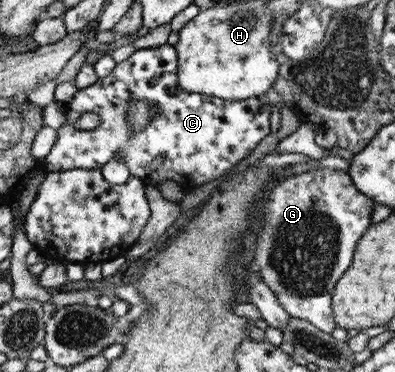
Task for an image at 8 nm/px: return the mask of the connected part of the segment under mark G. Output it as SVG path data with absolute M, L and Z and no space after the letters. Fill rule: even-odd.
M318 168L288 177L270 189L264 200L259 200L257 209L264 228L260 228L256 236L256 271L290 317L306 320L318 330L332 334L337 327L332 317L332 293L338 279L352 264L356 243L372 226L370 214L375 203L356 188L347 171L332 168Z

